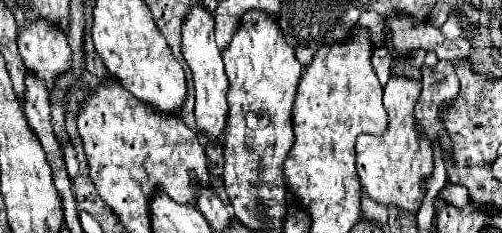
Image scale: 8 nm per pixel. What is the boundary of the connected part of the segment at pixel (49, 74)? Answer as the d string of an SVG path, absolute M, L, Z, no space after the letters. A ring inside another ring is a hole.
M34 22L18 30L18 50L26 70L46 82L48 92L52 92L58 76L72 66L72 52L66 34L56 26L52 28L48 22Z

